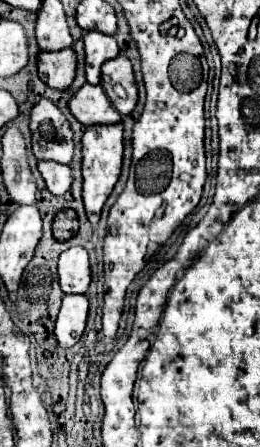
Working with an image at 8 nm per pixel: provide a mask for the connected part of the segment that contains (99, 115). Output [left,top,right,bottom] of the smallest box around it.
[68,83,122,127]

